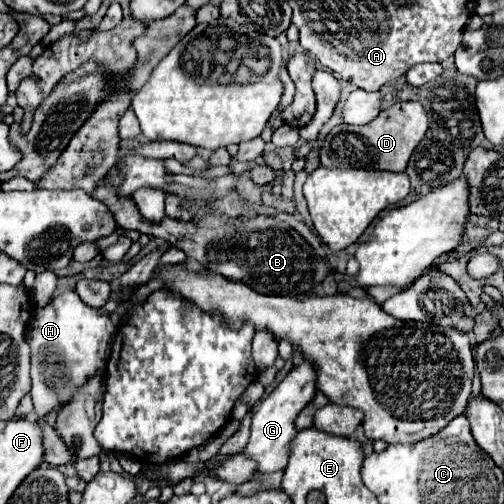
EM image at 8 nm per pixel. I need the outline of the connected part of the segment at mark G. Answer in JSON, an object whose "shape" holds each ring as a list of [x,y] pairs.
{"shape":[[[304,359],[258,405],[258,411],[254,413],[254,419],[252,419],[250,443],[246,445],[244,453],[258,461],[258,471],[260,473],[274,473],[274,471],[280,471],[280,469],[286,467],[286,461],[288,461],[288,455],[290,455],[290,443],[298,435],[294,421],[296,421],[298,413],[314,399],[316,391],[318,391],[316,389],[316,367],[310,361]]]}

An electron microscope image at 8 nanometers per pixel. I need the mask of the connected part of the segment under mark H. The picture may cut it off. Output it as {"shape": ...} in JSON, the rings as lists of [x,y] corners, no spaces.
{"shape":[[[64,291],[46,307],[34,311],[28,323],[28,345],[32,351],[30,395],[34,401],[34,411],[40,419],[62,409],[62,405],[72,399],[72,393],[76,389],[80,389],[92,375],[106,367],[112,347],[112,333],[114,325],[110,321],[110,315],[82,303],[76,291]]]}

